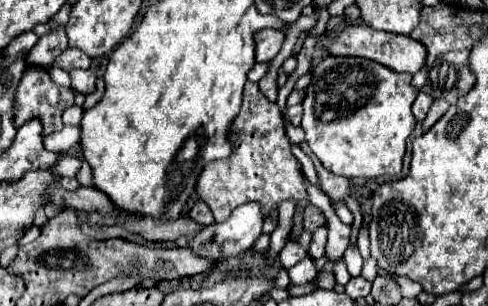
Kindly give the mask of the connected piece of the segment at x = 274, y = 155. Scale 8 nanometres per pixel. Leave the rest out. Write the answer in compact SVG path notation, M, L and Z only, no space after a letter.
M255 82L245 84L243 110L229 124L229 142L233 146L231 156L223 160L211 160L201 170L199 182L195 184L197 196L211 206L215 222L225 222L237 206L249 200L261 202L269 214L269 210L285 198L295 198L297 202L307 198L303 174L297 166L299 160L291 154L289 138L285 136L281 110L261 94Z

